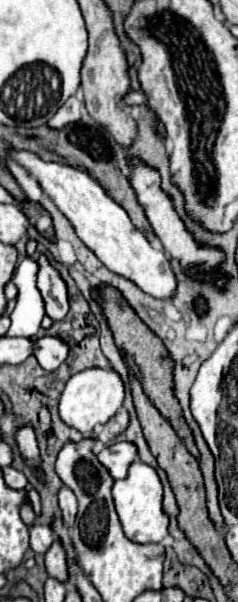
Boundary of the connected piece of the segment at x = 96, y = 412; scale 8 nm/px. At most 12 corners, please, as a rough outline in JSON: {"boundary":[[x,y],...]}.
{"boundary":[[112,368],[74,374],[60,418],[82,434],[106,424],[124,402]]}

